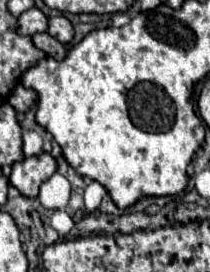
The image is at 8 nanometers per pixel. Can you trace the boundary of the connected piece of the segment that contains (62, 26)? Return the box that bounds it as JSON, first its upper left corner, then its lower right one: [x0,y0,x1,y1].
[48,16,74,44]

